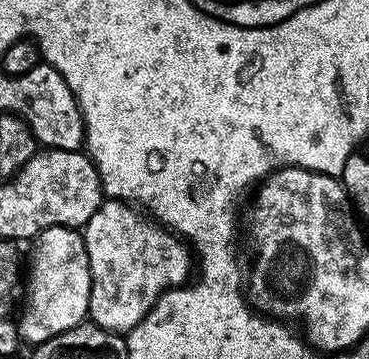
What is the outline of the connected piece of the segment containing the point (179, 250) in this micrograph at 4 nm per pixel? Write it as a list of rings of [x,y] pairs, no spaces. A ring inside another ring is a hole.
[[[118,199],[105,200],[81,232],[86,252],[89,253],[91,272],[90,300],[87,309],[90,321],[102,330],[110,330],[121,335],[130,332],[153,309],[155,302],[166,290],[184,285],[189,278],[187,273],[190,270],[192,273],[193,270],[192,259],[191,262],[187,259],[188,247],[172,231],[150,217],[142,218],[138,212],[140,213],[134,205],[120,202]]]

